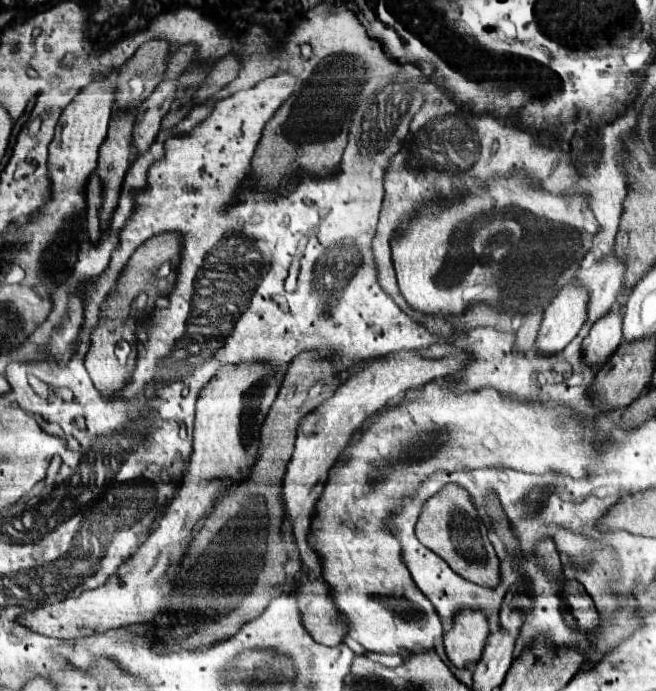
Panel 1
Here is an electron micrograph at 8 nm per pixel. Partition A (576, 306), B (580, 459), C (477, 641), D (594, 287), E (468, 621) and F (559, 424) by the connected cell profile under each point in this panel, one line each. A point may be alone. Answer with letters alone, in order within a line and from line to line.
A
B F
C E
D

